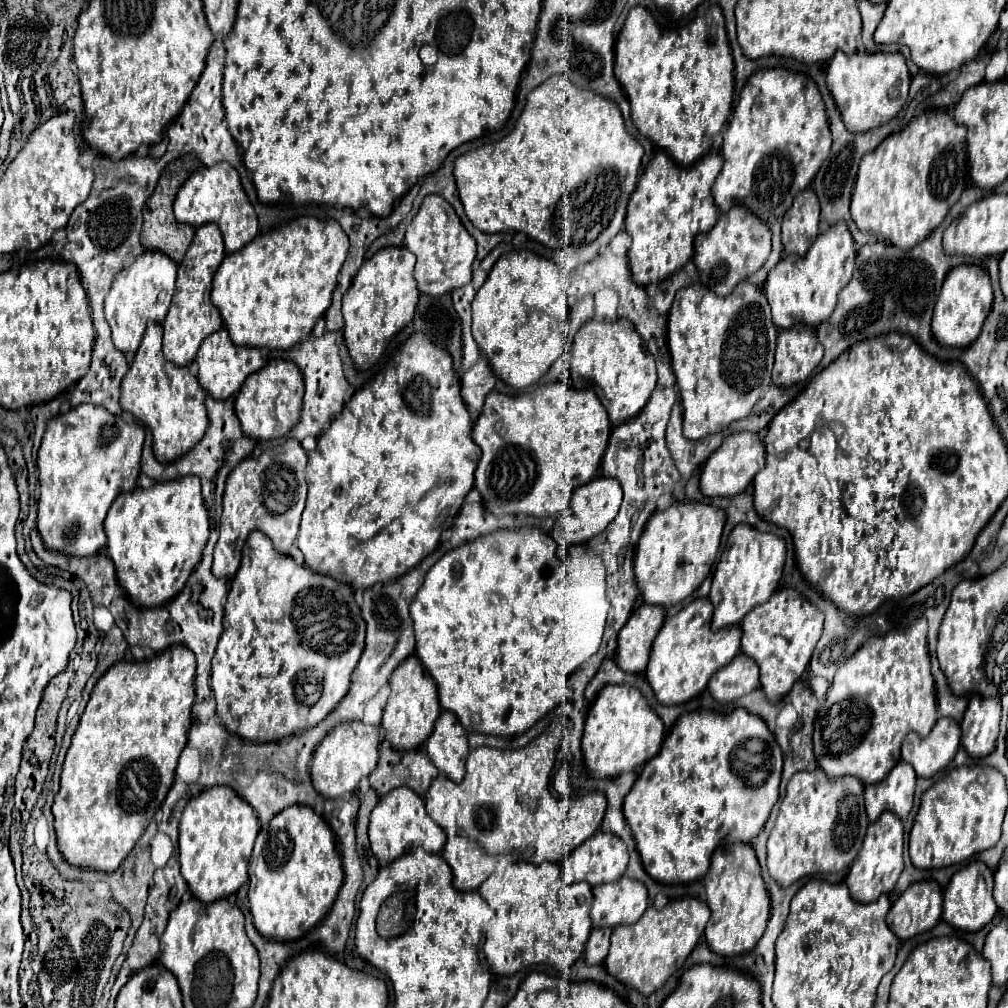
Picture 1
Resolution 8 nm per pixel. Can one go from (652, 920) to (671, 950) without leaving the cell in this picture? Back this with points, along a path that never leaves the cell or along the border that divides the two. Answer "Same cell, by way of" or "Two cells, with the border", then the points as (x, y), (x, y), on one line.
Same cell, by way of (660, 942)

